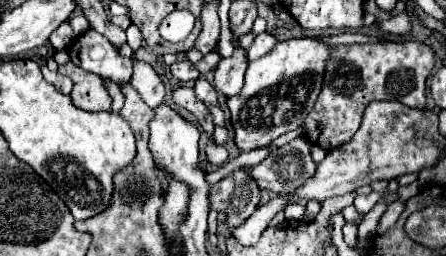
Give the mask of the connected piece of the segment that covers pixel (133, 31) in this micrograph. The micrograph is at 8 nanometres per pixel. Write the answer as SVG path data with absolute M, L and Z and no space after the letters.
M131 23L126 30L127 43L133 52L136 52L143 44L144 39L138 27Z

